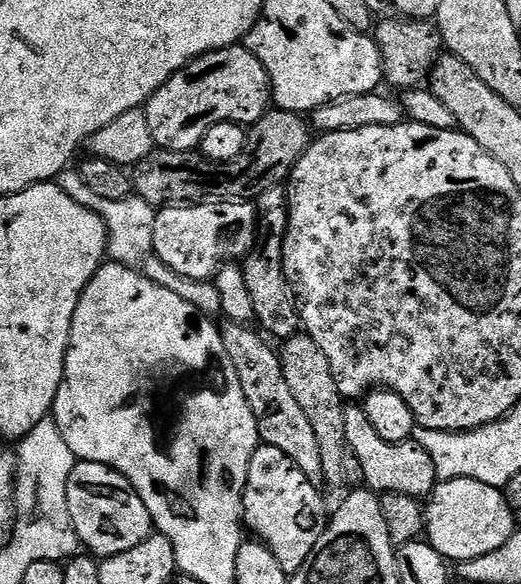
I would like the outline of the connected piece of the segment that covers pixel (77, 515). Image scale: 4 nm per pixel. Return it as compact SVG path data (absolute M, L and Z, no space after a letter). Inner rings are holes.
M75 461L72 476L68 476L68 516L79 543L99 559L128 552L152 533L148 508L130 481L117 470L95 462Z

